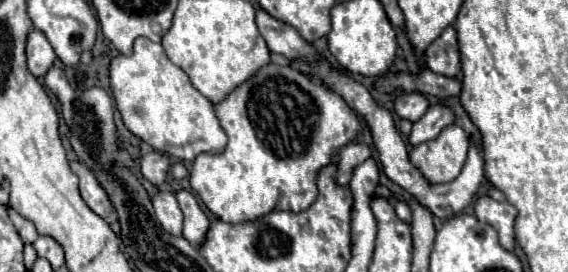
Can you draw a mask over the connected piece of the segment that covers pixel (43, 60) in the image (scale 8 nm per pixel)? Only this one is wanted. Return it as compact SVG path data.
M32 29L28 33L28 43L26 43L26 57L28 57L28 69L32 75L42 77L54 63L56 53L52 45L46 41L46 35L38 29Z

